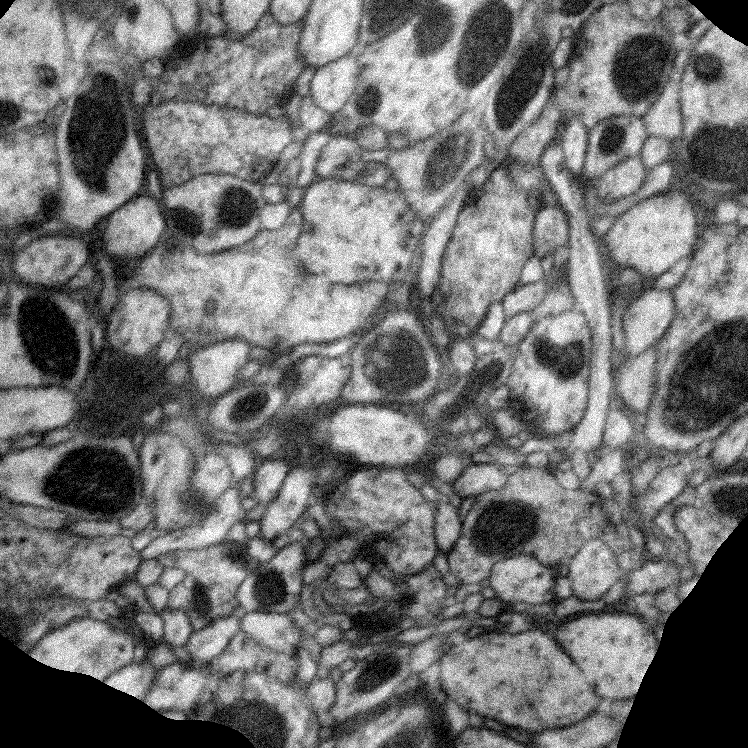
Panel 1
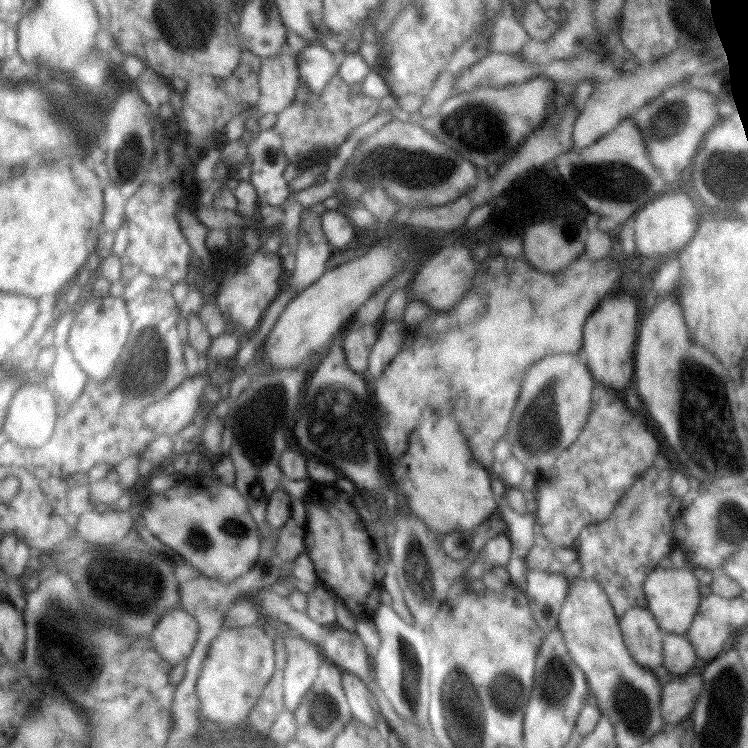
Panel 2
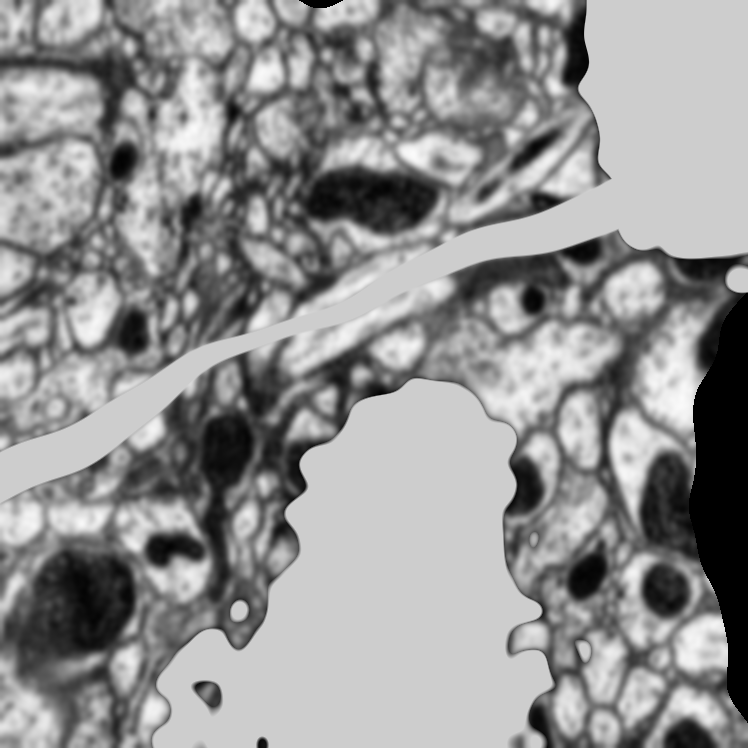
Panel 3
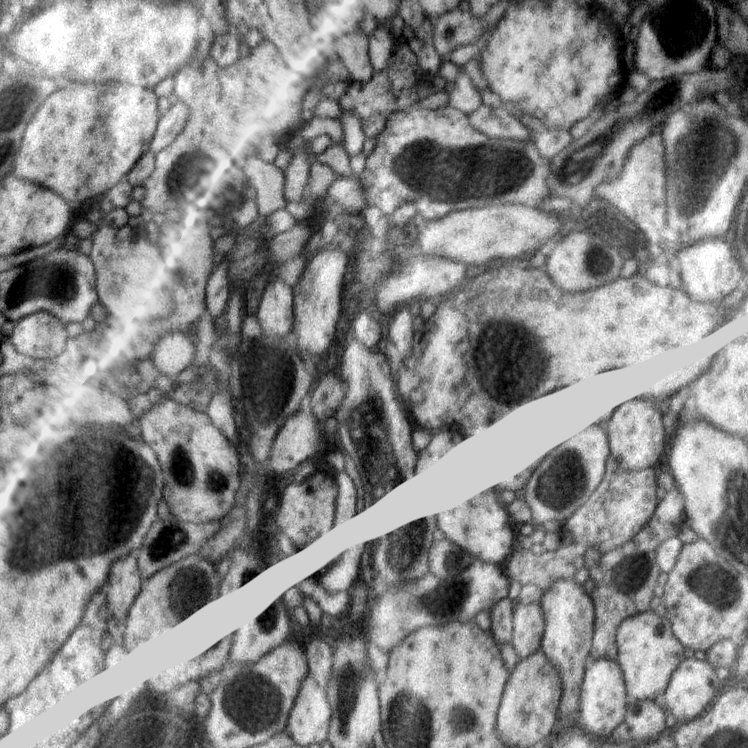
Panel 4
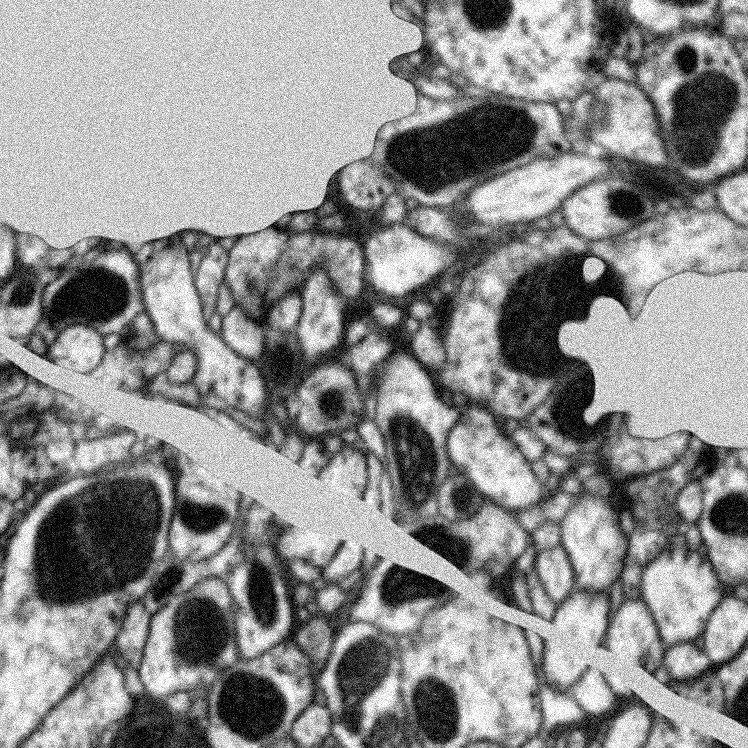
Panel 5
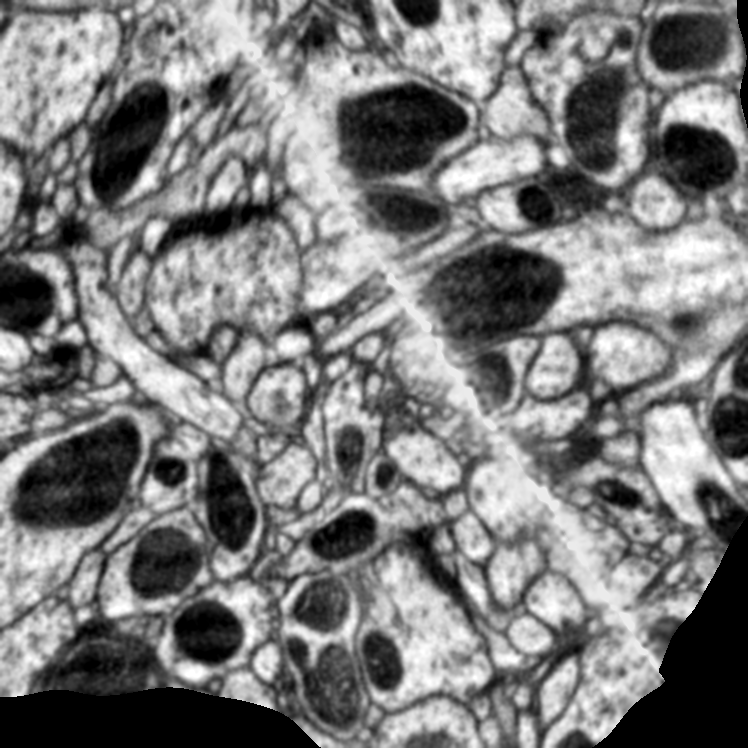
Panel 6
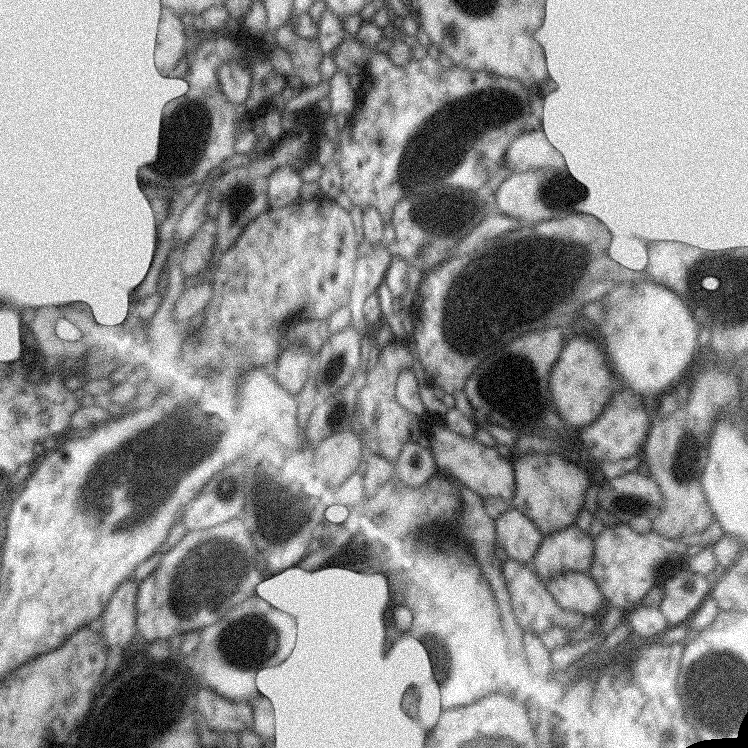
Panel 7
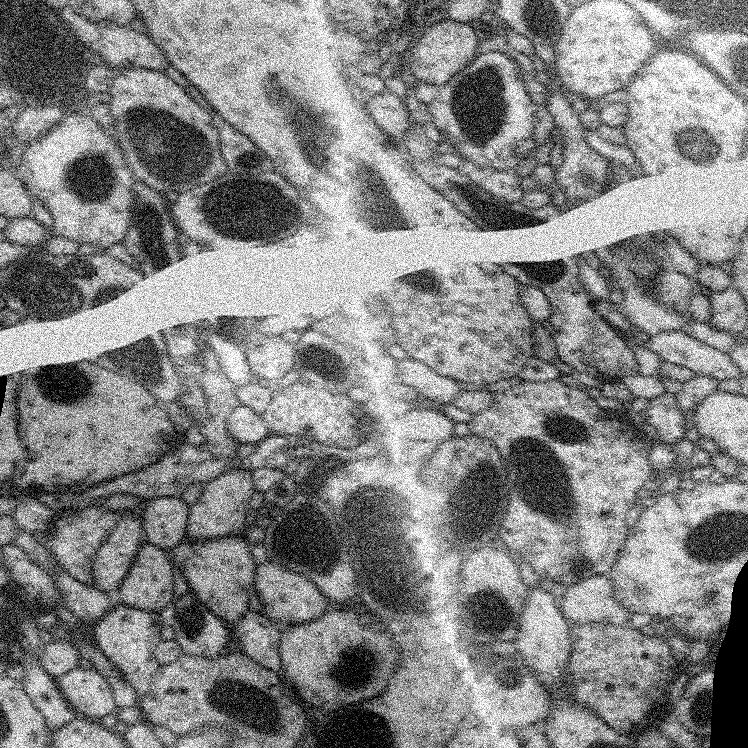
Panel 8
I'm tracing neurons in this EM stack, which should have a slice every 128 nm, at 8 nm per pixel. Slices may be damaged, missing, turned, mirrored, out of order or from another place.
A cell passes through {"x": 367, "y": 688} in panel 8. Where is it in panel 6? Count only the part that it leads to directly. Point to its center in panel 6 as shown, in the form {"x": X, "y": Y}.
{"x": 622, "y": 356}

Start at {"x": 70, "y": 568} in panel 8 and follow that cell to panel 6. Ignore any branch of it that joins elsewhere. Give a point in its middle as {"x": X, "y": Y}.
{"x": 472, "y": 583}

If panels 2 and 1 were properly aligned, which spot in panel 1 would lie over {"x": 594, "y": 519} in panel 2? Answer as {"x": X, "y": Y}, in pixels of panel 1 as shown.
{"x": 246, "y": 119}

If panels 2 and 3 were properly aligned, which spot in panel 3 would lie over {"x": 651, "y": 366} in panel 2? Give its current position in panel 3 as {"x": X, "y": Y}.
{"x": 620, "y": 436}

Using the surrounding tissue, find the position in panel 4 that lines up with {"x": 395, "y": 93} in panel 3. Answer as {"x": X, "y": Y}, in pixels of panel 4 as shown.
{"x": 485, "y": 69}

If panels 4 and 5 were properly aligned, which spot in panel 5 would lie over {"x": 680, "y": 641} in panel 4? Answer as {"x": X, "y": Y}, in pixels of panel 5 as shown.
{"x": 719, "y": 582}

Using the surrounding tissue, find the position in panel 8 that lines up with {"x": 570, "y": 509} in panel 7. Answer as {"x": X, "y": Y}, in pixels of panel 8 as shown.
{"x": 187, "y": 583}

